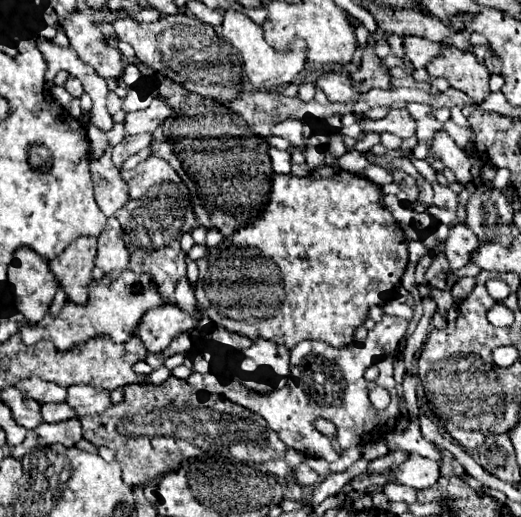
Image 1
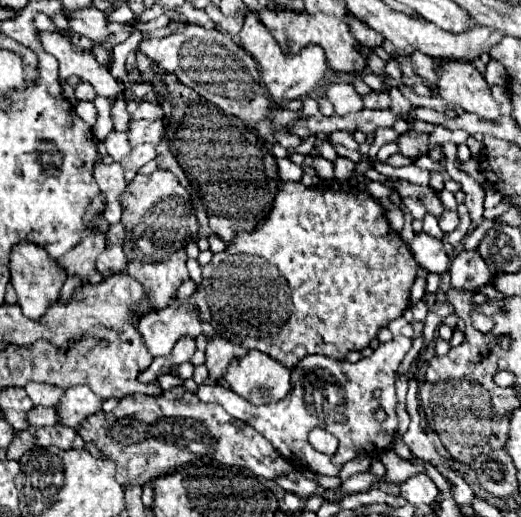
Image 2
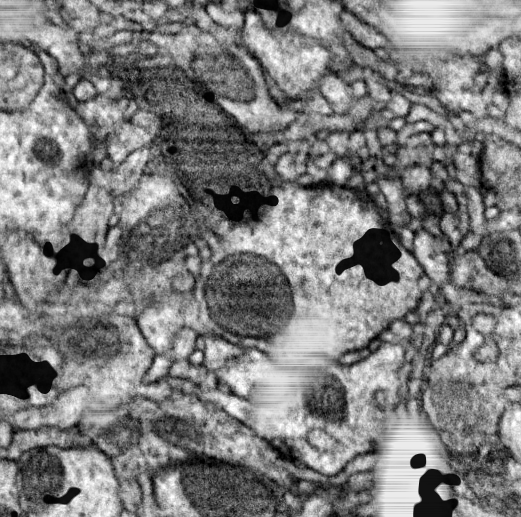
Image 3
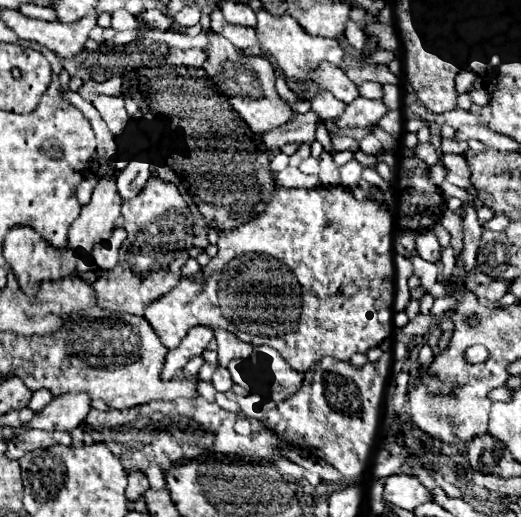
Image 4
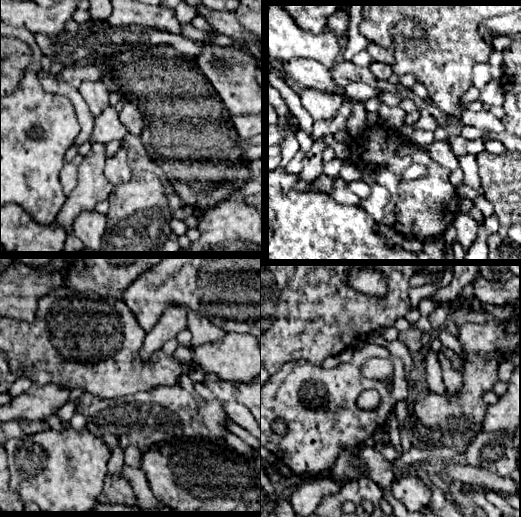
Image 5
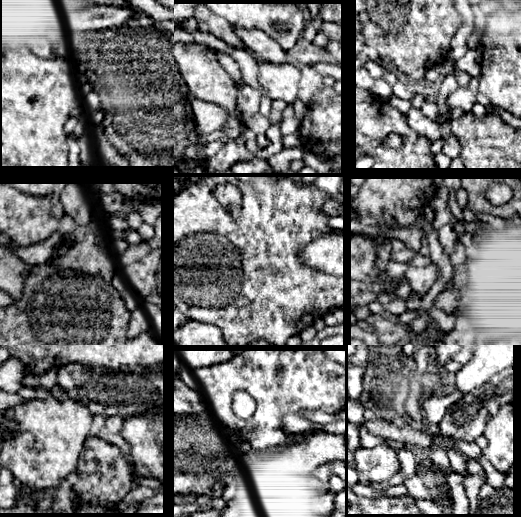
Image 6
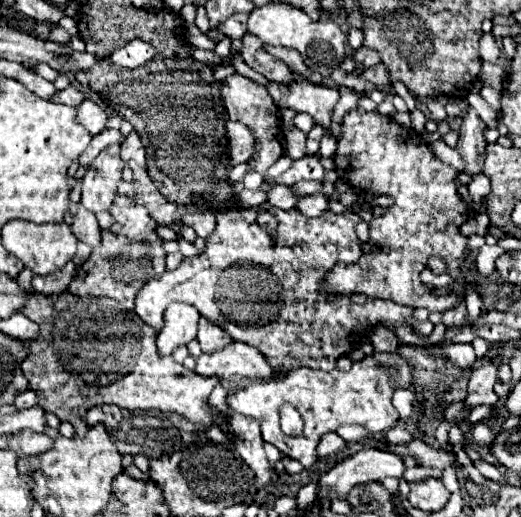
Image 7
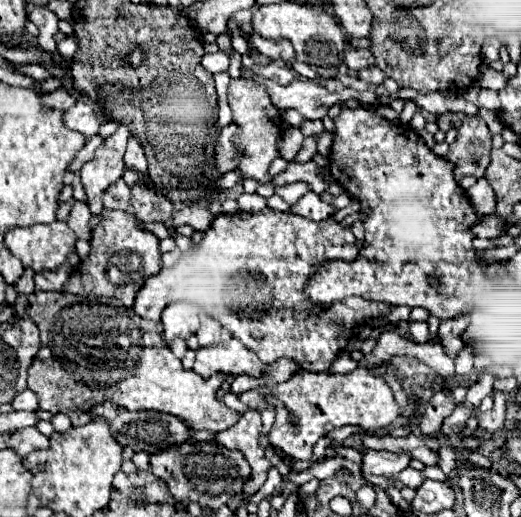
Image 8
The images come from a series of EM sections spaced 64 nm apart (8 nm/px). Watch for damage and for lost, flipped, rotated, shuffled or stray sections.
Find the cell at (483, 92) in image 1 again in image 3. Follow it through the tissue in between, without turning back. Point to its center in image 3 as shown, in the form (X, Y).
(456, 78)

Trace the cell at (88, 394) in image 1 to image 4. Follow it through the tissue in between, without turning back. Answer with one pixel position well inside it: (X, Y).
(67, 412)

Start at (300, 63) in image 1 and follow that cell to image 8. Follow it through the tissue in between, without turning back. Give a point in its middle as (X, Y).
(317, 37)

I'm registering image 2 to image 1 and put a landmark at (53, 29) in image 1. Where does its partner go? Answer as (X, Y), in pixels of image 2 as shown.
(69, 32)

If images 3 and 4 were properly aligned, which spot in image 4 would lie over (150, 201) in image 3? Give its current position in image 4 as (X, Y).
(156, 201)

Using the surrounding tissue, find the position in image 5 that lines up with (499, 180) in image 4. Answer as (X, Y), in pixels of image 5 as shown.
(507, 180)

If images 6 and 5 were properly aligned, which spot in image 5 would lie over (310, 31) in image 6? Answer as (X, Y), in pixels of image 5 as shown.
(351, 54)

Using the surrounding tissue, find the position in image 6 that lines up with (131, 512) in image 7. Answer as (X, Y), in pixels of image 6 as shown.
(99, 470)

